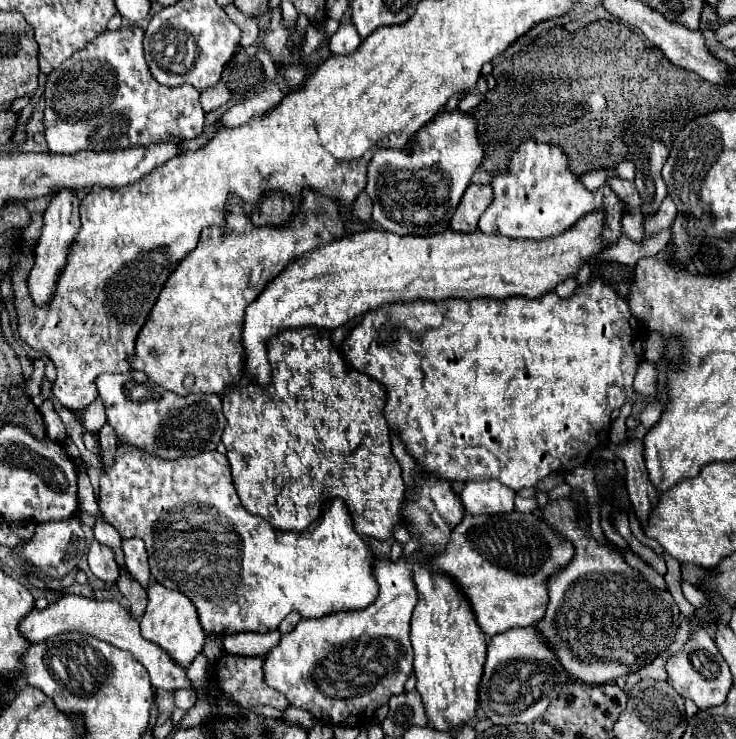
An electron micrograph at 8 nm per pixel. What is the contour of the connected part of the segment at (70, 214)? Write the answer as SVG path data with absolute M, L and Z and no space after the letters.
M64 188L59 190L49 208L45 210L45 226L41 232L41 238L37 242L37 250L35 250L35 264L27 276L27 288L29 288L29 296L35 302L35 306L47 306L51 304L53 296L55 296L55 288L57 288L57 280L63 274L71 244L75 244L75 236L81 228L80 222L80 200L77 198L75 190Z

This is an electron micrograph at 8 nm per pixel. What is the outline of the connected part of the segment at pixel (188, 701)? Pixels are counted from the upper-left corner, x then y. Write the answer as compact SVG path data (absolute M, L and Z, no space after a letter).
M177 690L173 694L173 702L175 702L175 708L189 710L197 702L197 692L195 690Z

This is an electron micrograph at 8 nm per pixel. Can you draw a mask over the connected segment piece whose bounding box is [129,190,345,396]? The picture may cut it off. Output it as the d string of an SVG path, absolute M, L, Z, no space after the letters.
M307 190L303 192L301 210L293 214L291 226L287 226L287 228L279 228L279 230L275 230L275 228L255 228L255 226L251 224L249 216L245 214L245 210L243 210L243 208L239 206L239 202L235 202L235 200L229 202L227 210L229 210L229 212L227 212L227 228L225 228L223 232L221 232L219 228L207 228L207 230L203 230L197 248L195 248L191 254L187 254L187 258L185 258L185 260L177 266L177 270L169 276L169 280L165 282L165 286L163 286L163 290L161 290L161 294L159 294L159 298L157 298L157 302L155 302L151 314L149 314L147 322L143 324L143 328L141 328L137 340L135 340L135 358L129 356L129 366L131 366L131 370L145 372L147 378L149 378L153 384L159 384L161 388L167 388L169 392L175 392L177 396L187 396L187 394L197 394L197 392L201 392L201 394L223 394L223 392L225 392L227 388L231 388L231 386L241 386L241 382L243 382L241 328L243 328L243 314L245 314L245 308L265 290L265 286L267 286L281 270L287 268L287 264L289 264L293 258L299 260L299 256L305 256L309 250L315 250L315 248L319 248L319 246L325 246L325 244L333 242L337 236L343 236L343 234L345 234L345 226L343 226L343 222L341 222L341 216L339 216L337 206L335 206L333 202L329 202L327 198L323 198L321 194L315 196L313 192L307 192Z

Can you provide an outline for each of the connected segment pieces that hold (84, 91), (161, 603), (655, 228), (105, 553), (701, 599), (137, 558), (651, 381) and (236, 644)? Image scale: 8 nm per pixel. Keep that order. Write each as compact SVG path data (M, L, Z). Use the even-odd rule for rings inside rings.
M125 26L125 28L119 28L115 32L103 32L101 36L97 36L93 42L89 42L83 50L75 52L71 58L67 58L55 72L51 72L47 76L47 82L45 82L45 138L47 138L47 144L49 144L49 152L53 154L73 154L73 152L79 152L83 148L103 148L103 150L111 150L111 148L129 148L129 146L145 146L145 144L157 144L157 142L187 142L187 140L193 140L197 136L203 134L203 118L205 118L205 112L199 104L199 92L195 92L193 86L189 84L183 84L183 86L177 86L177 88L167 88L167 86L161 86L155 82L155 78L151 76L147 64L145 64L145 58L143 58L143 30L139 26ZM121 118L127 118L127 130L125 134L117 134L113 138L107 138L103 142L97 142L97 136L101 134L93 134L95 130L119 130L121 132L121 122L111 122L111 120L121 120Z
M161 584L147 588L147 594L149 594L149 604L141 618L141 636L163 648L171 656L171 660L175 660L175 664L179 664L181 668L189 668L191 662L203 652L203 644L207 638L197 620L195 606L191 604L191 600L187 600L187 596L163 588Z
M667 196L659 208L659 212L655 212L653 216L643 216L643 228L645 228L645 238L657 236L661 230L669 228L673 224L677 216L677 206L675 202Z
M93 540L89 546L89 568L103 582L115 584L119 578L119 566L115 562L113 550L97 540Z
M681 580L681 588L683 588L683 594L687 596L687 600L689 600L695 608L699 608L699 606L705 604L705 592L697 590L693 584L689 584L689 582L685 582L685 580Z
M127 538L121 542L123 554L125 554L125 566L129 570L129 574L147 588L149 584L149 566L147 566L147 552L145 552L145 544L139 538Z
M651 362L641 364L637 368L637 374L635 374L633 390L635 390L635 394L641 394L643 398L653 398L657 394L655 382L657 382L657 366Z
M239 632L223 638L223 646L227 654L239 654L239 656L263 656L275 644L279 644L281 632L265 632L265 634L255 634L255 632Z

